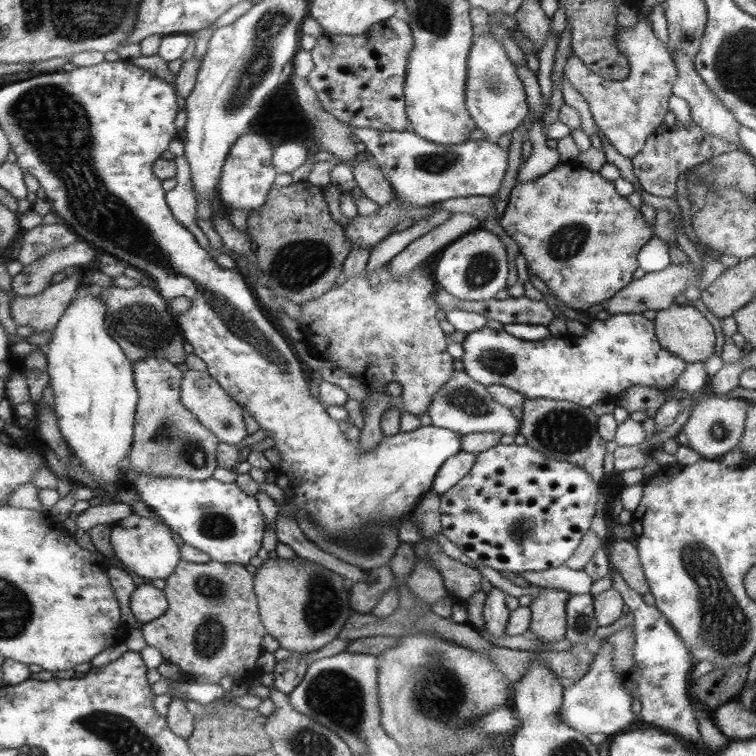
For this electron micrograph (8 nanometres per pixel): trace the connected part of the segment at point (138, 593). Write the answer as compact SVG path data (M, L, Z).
M137 581L130 595L129 609L136 621L145 624L163 615L168 609L168 602L163 591L157 590L150 584Z

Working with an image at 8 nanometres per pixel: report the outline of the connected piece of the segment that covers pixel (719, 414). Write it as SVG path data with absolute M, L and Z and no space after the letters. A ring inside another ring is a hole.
M716 397L703 398L691 409L681 432L685 434L691 450L695 450L703 459L718 460L727 451L737 447L744 434L744 422L747 420L749 404L745 400Z

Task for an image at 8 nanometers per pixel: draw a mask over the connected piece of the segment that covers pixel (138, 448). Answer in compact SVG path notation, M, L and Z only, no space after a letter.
M143 358L132 363L139 400L136 404L132 445L125 459L137 474L205 480L215 470L217 438L179 402L183 374L165 358Z

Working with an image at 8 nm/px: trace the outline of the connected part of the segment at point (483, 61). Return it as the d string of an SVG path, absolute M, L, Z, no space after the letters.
M485 32L473 42L468 57L468 83L465 87L468 100L465 102L468 114L477 130L481 130L483 139L497 141L499 136L512 133L522 125L528 115L527 96L520 76L516 74L516 67L507 59L501 44Z

